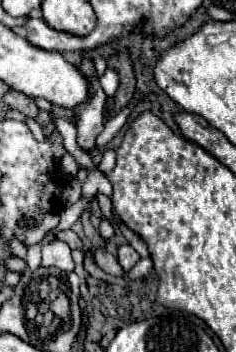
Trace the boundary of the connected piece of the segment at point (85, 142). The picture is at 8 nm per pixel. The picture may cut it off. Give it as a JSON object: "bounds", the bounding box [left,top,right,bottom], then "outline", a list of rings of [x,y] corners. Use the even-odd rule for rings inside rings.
{"bounds":[77,58,107,150],"outline":[[[95,58],[95,78],[93,78],[93,98],[85,108],[79,110],[77,116],[77,146],[81,150],[91,150],[95,146],[95,138],[103,132],[103,104],[105,104],[105,92],[99,86],[99,78],[103,76],[107,68],[105,58]]]}

